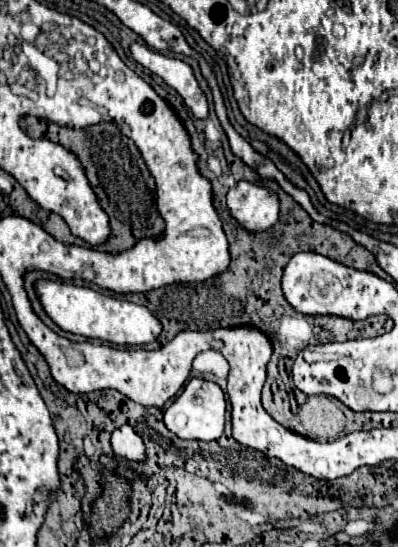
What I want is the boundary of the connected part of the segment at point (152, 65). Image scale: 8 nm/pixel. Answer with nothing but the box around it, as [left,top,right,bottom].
[130,43,208,119]

